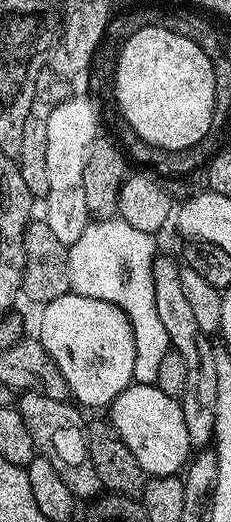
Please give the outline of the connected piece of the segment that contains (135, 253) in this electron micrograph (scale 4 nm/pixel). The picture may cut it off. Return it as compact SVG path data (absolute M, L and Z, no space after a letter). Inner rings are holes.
M119 216L89 221L78 240L68 247L69 284L75 293L94 300L112 302L126 316L134 332L133 379L140 384L155 384L158 364L162 364L170 349L166 327L154 304L152 259L157 257L157 239L126 224Z

